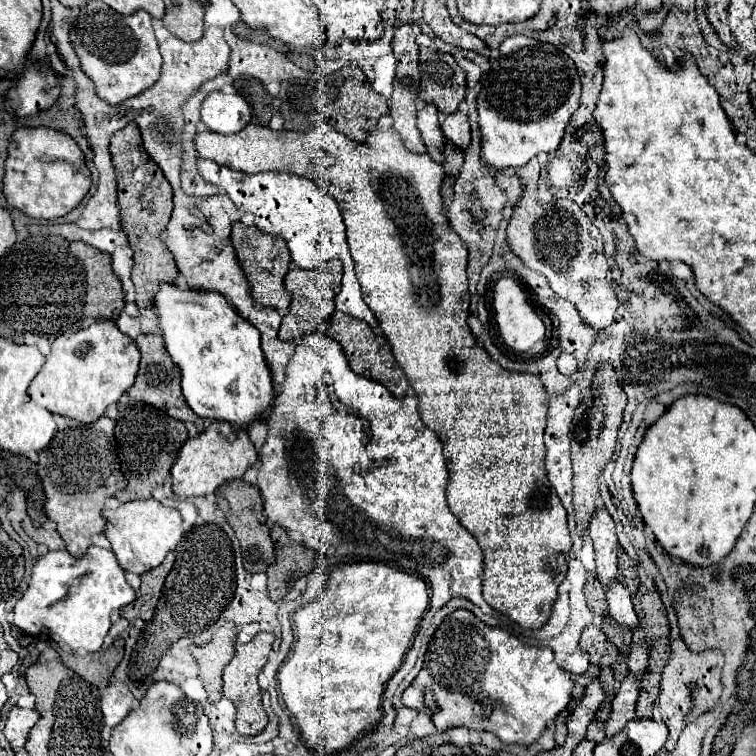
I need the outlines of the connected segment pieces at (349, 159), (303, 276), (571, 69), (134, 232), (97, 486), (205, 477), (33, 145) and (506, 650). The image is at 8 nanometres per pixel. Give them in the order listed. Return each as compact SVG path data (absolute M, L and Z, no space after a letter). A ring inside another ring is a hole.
M247 125L243 131L233 133L233 135L219 135L213 131L203 131L195 137L195 147L199 151L201 159L211 159L219 165L231 167L235 171L245 171L245 173L257 173L257 171L285 171L285 173L295 173L295 175L305 175L309 179L313 179L327 195L331 195L337 203L339 209L343 213L343 221L347 227L347 241L349 241L349 249L355 261L355 271L357 271L357 279L361 283L363 289L363 299L365 303L371 307L373 315L377 317L385 337L391 343L393 355L397 359L397 363L403 367L409 385L415 389L417 399L419 399L419 411L421 411L421 421L437 433L437 437L443 443L443 455L447 461L447 471L449 471L449 483L447 483L447 505L451 509L451 513L459 519L459 523L463 527L469 529L469 533L477 539L483 555L485 555L485 581L483 581L483 597L485 601L499 613L507 615L511 621L515 621L517 625L521 625L523 629L541 629L553 609L553 603L557 599L557 589L561 585L561 581L565 579L567 573L567 555L571 549L571 535L569 535L569 527L567 527L567 515L565 509L561 505L561 501L557 499L555 489L551 487L547 475L545 475L545 445L543 445L543 431L545 431L545 421L547 421L547 391L543 389L541 381L531 375L531 373L517 373L517 371L507 371L503 369L497 361L493 361L489 357L489 353L477 345L477 339L471 335L469 325L467 325L467 317L469 317L469 281L467 281L467 245L463 243L463 239L451 229L447 217L443 215L443 207L441 207L441 181L445 177L445 171L439 163L435 163L427 153L423 155L415 155L411 151L405 149L399 133L395 133L395 129L389 131L375 131L373 135L369 135L363 143L355 143L349 137L345 137L343 133L339 133L337 129L333 129L331 125L319 125L315 129L311 129L309 133L293 133L293 131L271 131L269 127L261 127L261 125Z
M329 261L323 263L317 269L291 269L285 275L285 287L291 291L293 299L289 305L289 313L283 317L281 327L279 327L279 339L281 341L299 341L301 337L313 333L313 331L325 331L329 325L329 317L335 311L333 307L333 299L341 289L341 261ZM333 295L333 297L331 297Z
M527 35L507 37L499 47L499 57L489 59L489 69L483 73L481 91L477 97L483 165L495 169L521 167L527 165L527 161L541 151L555 153L573 111L579 107L579 95L581 95L581 83L573 59L569 59L557 47L537 41L533 37Z
M129 123L125 129L113 133L111 155L119 181L121 225L127 233L135 261L131 273L131 281L135 285L135 303L139 309L149 309L155 303L155 293L159 291L161 283L175 283L179 275L175 259L167 249L167 245L163 243L163 233L173 211L173 191L161 169L143 151L141 133L135 123Z
M101 417L91 425L57 431L51 443L39 453L39 477L47 497L45 513L57 523L57 531L73 557L83 557L91 547L91 535L105 531L105 519L101 517L103 503L127 485L115 453L113 427L113 419Z
M215 421L203 433L199 433L195 439L187 439L185 445L179 449L177 461L171 467L173 493L177 497L209 495L225 481L241 479L243 473L255 461L257 461L257 453L253 449L253 443L249 441L249 435L243 431L235 431L225 421Z
M21 127L13 133L3 177L3 195L11 207L33 219L59 219L83 201L89 187L91 171L71 137L45 127Z
M459 609L451 613L449 619L431 637L423 669L415 677L411 687L405 689L403 705L431 715L439 731L451 727L467 727L475 731L489 731L497 735L505 745L531 745L541 737L547 723L567 707L571 689L571 675L553 661L551 649L527 647L511 633L495 627L485 627L473 617L473 613Z

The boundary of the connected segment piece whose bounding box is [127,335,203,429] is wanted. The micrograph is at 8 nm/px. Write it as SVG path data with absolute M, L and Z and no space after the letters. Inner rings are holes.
M139 335L135 339L137 349L141 353L141 363L139 363L139 371L137 371L137 379L135 385L127 391L127 395L133 401L143 401L149 403L161 411L165 411L169 417L175 417L183 423L193 423L197 429L203 429L203 419L197 417L189 405L185 403L183 395L181 395L181 373L179 367L171 361L169 353L165 351L165 343L161 335Z

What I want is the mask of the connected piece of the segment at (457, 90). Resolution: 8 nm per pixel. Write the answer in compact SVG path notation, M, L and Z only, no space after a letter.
M421 47L419 69L419 99L433 103L445 115L455 113L465 97L465 71L459 67L453 55Z

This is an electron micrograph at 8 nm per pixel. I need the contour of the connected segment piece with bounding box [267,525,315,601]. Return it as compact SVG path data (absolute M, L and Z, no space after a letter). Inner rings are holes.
M279 525L271 527L271 539L275 545L275 563L267 569L267 591L273 601L279 601L293 589L299 577L313 569L315 551L289 539L287 531Z

